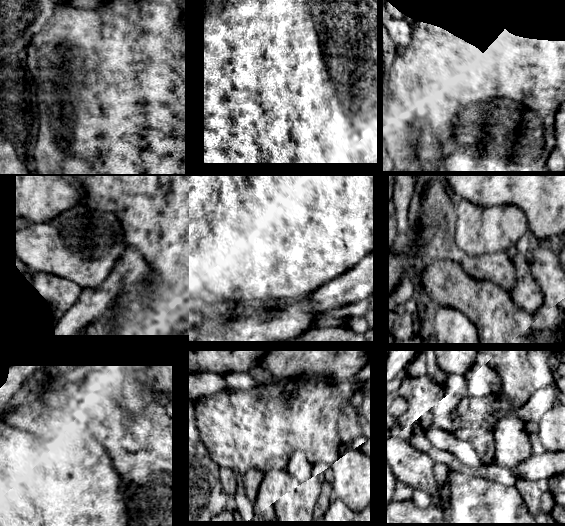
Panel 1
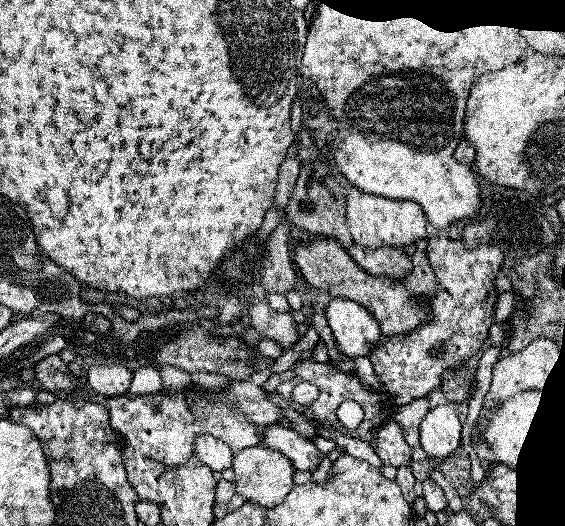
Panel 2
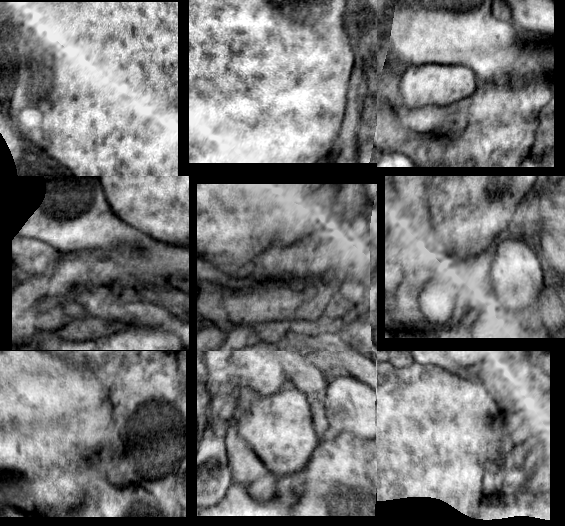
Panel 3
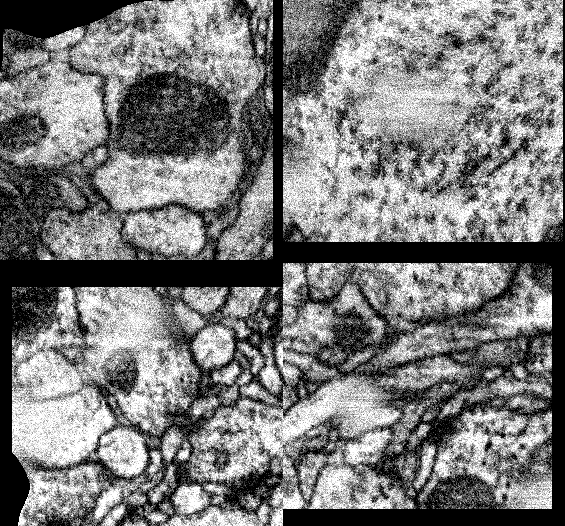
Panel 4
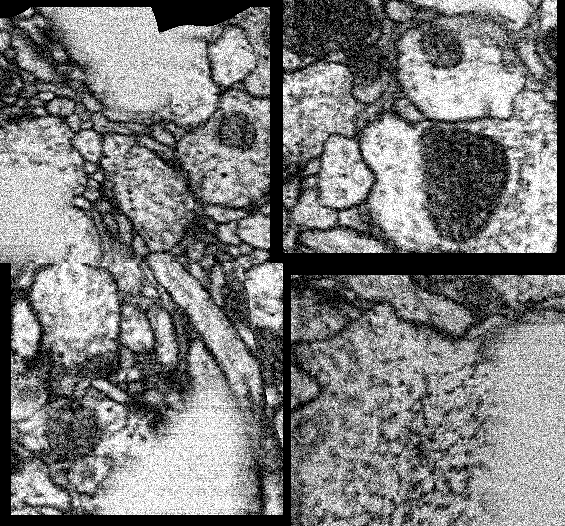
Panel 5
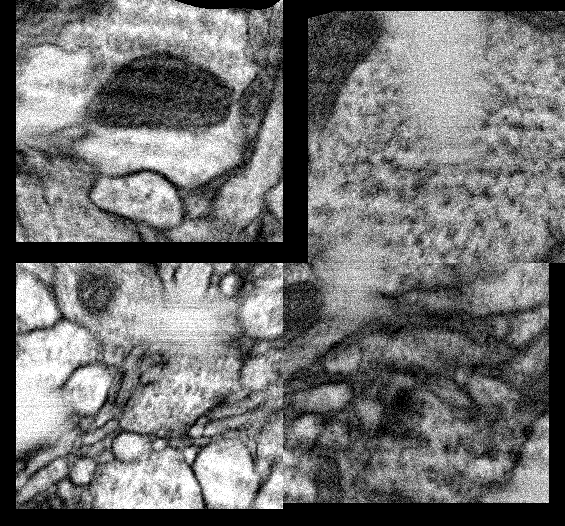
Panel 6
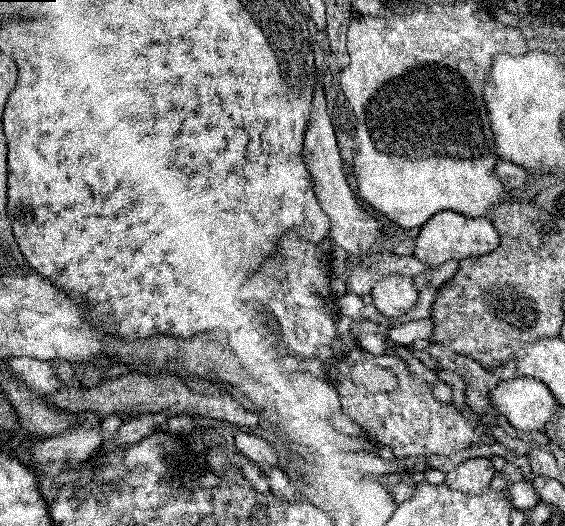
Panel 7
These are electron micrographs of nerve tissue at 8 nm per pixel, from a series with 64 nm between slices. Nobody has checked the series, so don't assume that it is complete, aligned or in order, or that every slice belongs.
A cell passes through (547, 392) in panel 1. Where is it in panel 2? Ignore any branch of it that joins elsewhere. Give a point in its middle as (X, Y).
(410, 417)

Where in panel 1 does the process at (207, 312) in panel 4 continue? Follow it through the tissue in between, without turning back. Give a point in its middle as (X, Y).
(501, 269)

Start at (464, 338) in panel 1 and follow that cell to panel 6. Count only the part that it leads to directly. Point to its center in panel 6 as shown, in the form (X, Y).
(192, 278)

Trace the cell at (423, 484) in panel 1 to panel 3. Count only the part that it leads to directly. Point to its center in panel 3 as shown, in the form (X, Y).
(362, 368)

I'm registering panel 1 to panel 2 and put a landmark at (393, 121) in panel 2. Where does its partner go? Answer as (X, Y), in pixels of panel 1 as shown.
(489, 139)

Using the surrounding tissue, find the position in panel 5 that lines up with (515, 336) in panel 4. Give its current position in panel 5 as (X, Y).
(263, 496)

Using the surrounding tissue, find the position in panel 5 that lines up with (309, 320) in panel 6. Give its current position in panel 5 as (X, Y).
(237, 321)

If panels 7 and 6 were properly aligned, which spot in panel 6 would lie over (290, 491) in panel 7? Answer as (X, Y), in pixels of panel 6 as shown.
(291, 435)

